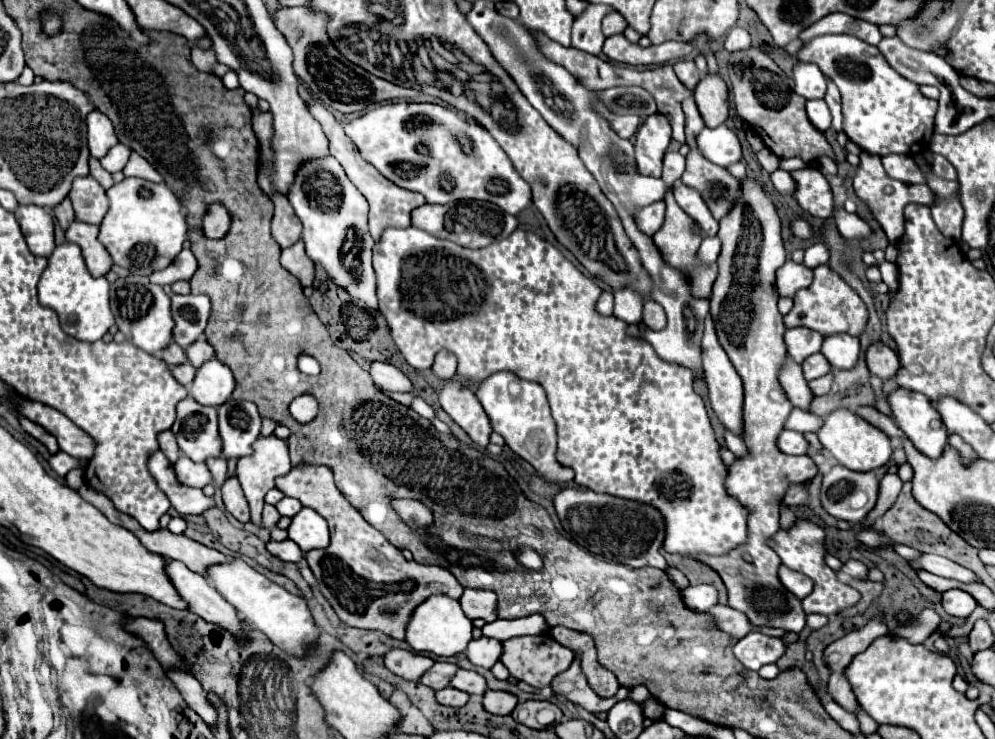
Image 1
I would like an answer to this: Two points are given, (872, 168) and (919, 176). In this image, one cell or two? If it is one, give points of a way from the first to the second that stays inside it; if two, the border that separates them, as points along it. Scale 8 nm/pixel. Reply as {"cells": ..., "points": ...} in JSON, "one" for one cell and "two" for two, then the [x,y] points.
{"cells":"two","points":[[881,157],[883,167],[885,168],[886,174],[888,174],[890,178],[899,180],[900,182],[905,182],[907,185],[926,184]]}

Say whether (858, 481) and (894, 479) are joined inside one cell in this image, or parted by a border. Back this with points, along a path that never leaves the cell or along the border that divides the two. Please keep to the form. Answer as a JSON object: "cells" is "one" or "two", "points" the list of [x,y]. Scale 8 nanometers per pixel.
{"cells":"two","points":[[864,522],[865,519],[871,514],[871,511],[874,509],[874,506],[878,501],[880,491],[880,477]]}

